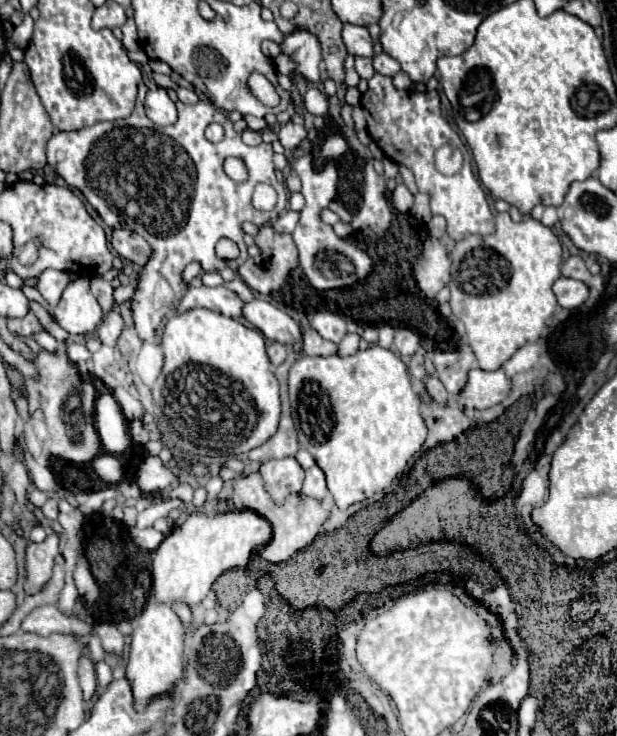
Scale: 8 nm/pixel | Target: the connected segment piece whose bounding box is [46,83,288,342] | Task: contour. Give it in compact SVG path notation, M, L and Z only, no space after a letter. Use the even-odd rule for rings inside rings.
M141 83L138 86L136 108L134 108L132 116L128 116L124 120L100 122L100 124L94 124L94 126L88 126L82 130L74 130L74 132L58 132L56 130L48 142L46 154L48 154L50 168L58 176L62 176L68 186L78 188L84 194L84 198L88 200L88 204L100 214L100 218L108 226L130 228L130 230L138 232L140 236L144 236L146 242L152 246L154 262L148 262L140 274L140 282L138 282L136 294L132 298L132 316L134 316L134 326L136 326L140 340L142 342L154 342L162 330L160 326L162 326L164 316L172 308L176 308L178 300L186 292L186 286L182 286L182 270L190 262L200 262L204 272L222 272L222 268L226 268L226 266L238 268L240 264L244 264L244 260L248 258L248 252L246 252L246 244L244 244L242 224L244 222L266 224L266 222L274 220L282 212L282 208L286 208L288 190L274 176L272 146L264 144L264 142L258 146L246 146L242 142L240 134L234 132L232 122L228 122L226 114L222 110L218 110L214 104L198 102L194 106L186 106L186 104L178 102L178 122L174 126L168 126L168 128L162 128L162 126L158 128L146 116L144 109L146 94L147 87ZM212 122L220 122L226 130L226 138L218 144L208 142L204 136L204 130ZM230 156L244 160L244 164L248 168L246 182L242 182L242 184L234 182L232 178L228 178L224 174L222 164ZM260 182L274 186L274 190L278 192L278 204L272 212L258 212L252 206L252 192L254 192L256 184L260 184ZM220 238L230 238L238 244L240 256L236 260L218 260L216 258L214 246Z

